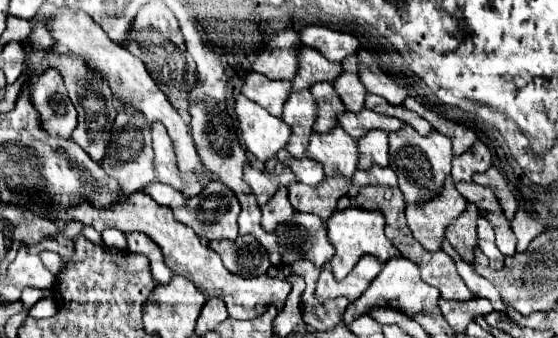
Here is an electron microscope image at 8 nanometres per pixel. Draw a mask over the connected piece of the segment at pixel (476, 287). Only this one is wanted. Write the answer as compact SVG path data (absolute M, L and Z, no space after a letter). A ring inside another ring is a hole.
M446 239L442 241L441 249L452 257L456 264L457 272L471 292L475 293L480 298L490 300L495 311L505 311L506 305L495 286L484 277L478 275L472 265L465 262Z

